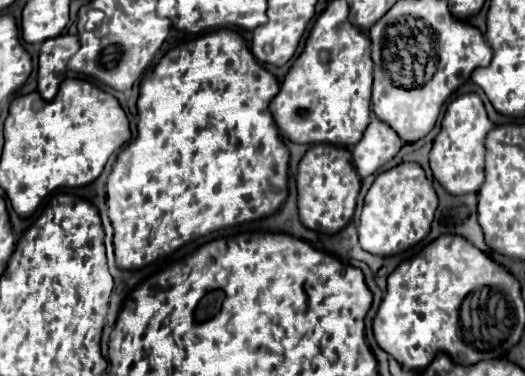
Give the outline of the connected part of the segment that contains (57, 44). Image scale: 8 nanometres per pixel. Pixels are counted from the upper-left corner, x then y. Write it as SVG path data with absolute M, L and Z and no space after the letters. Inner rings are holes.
M72 34L48 38L42 44L38 62L38 92L44 100L52 100L56 96L60 82L66 78L66 64L78 48L78 36Z

